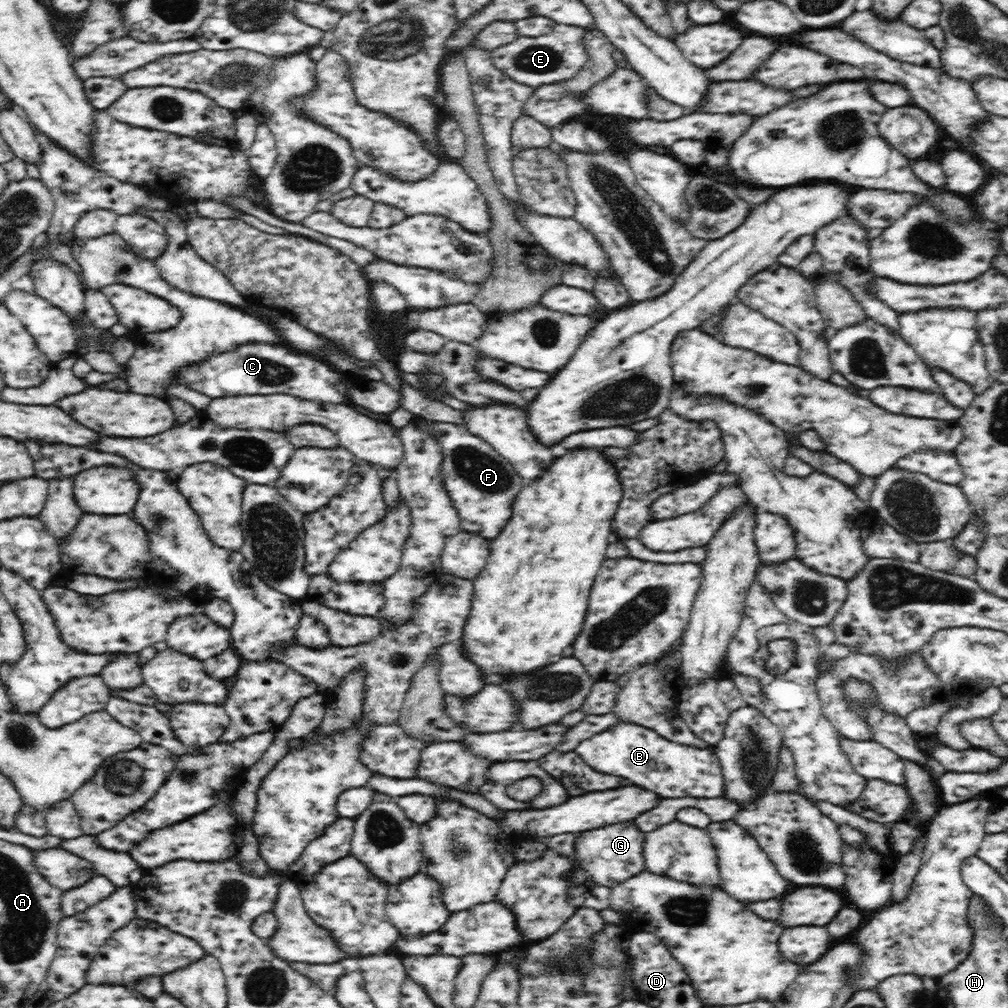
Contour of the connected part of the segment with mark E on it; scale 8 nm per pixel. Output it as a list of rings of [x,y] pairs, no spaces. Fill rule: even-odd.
[[[557,24],[548,35],[518,36],[516,40],[495,48],[490,56],[496,68],[520,84],[536,89],[543,84],[564,82],[588,62],[588,55],[581,43],[585,32],[584,27]]]

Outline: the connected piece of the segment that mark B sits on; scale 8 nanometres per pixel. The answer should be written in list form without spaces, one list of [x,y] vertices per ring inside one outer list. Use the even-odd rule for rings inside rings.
[[[618,720],[612,728],[595,734],[592,740],[583,740],[576,752],[586,764],[598,772],[622,776],[632,780],[662,798],[712,798],[724,797],[724,775],[714,748],[698,748],[674,744],[651,728]]]

